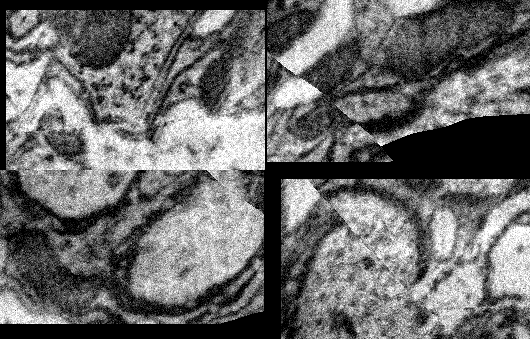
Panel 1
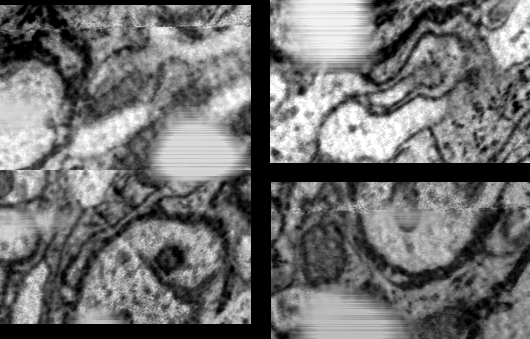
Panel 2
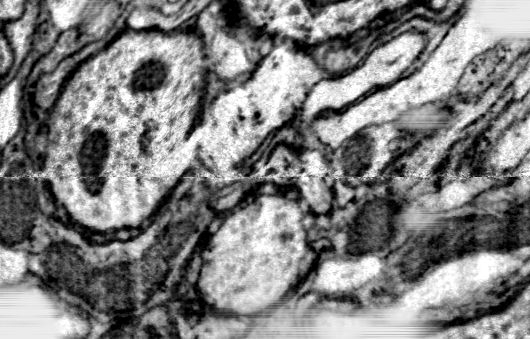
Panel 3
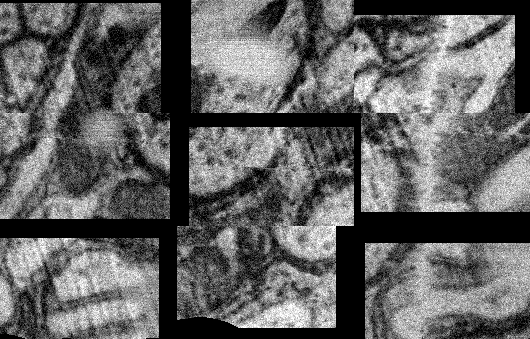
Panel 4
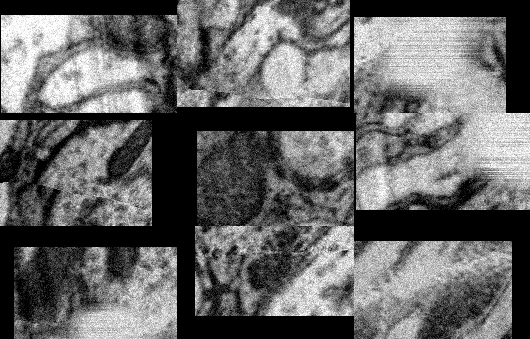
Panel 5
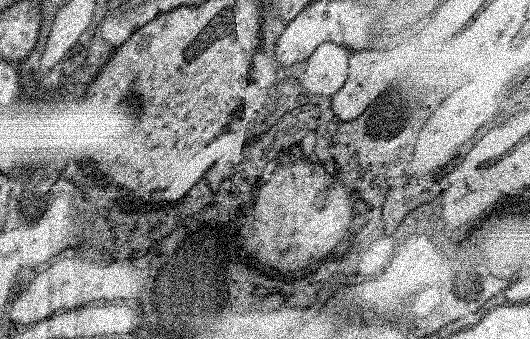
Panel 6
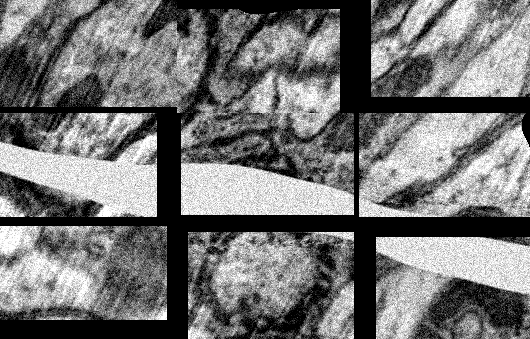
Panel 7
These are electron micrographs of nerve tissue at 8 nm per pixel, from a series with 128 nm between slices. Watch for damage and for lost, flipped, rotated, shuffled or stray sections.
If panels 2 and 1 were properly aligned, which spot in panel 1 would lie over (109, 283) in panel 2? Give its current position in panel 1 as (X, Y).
(331, 272)

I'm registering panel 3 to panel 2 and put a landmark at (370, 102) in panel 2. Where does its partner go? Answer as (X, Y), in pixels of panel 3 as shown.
(321, 94)

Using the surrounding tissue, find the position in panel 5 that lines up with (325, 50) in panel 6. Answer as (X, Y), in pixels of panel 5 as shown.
(282, 38)

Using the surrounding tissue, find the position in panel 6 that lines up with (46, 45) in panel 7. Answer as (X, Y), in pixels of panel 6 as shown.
(96, 59)

